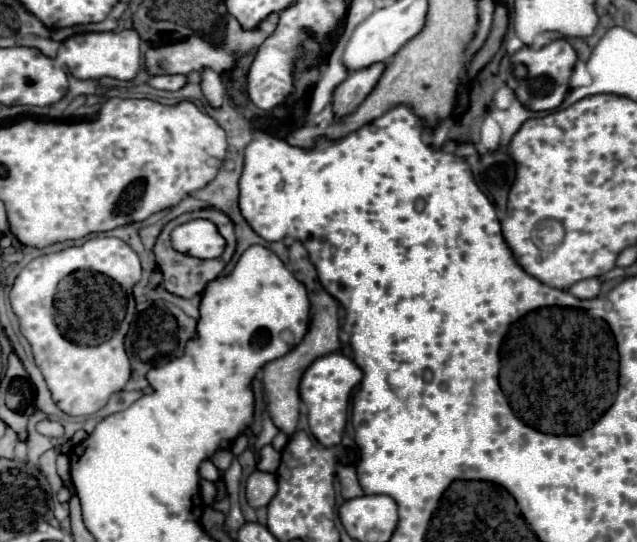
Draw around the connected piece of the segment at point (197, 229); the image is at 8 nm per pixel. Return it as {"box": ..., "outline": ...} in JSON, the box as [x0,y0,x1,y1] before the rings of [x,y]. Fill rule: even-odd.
{"box":[172,220,226,258],"outline":[[[190,220],[172,230],[172,246],[196,258],[218,258],[226,245],[210,220]]]}

